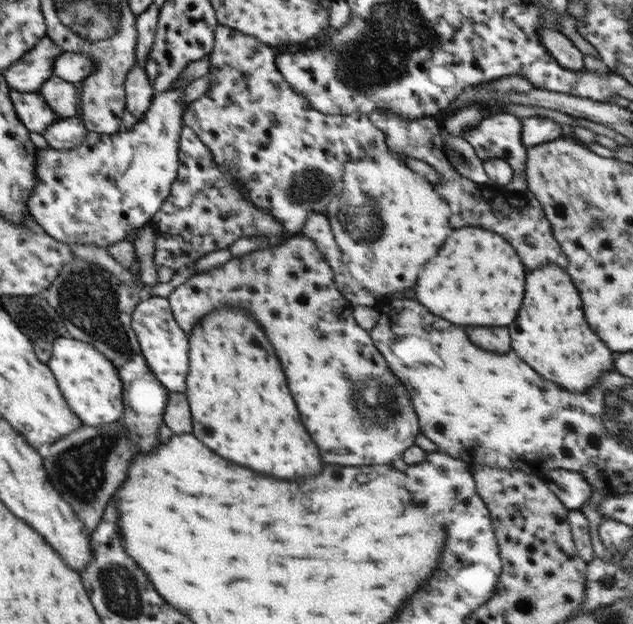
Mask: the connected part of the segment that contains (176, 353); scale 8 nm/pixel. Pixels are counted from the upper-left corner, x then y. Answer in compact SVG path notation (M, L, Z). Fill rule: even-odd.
M145 295L132 314L132 329L139 337L148 365L167 391L186 392L187 376L191 371L191 340L172 314L168 298Z

